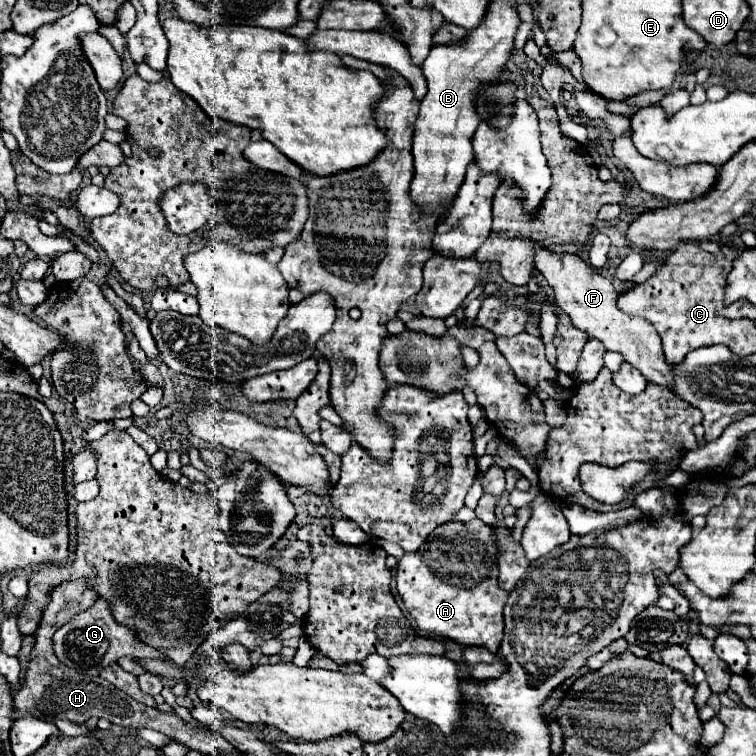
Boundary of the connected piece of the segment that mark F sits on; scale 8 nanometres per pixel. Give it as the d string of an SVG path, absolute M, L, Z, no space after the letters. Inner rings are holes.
M545 246L535 248L535 268L545 276L555 292L555 302L569 314L575 328L587 332L591 338L605 338L605 348L619 352L625 360L637 368L649 382L671 386L671 364L665 362L661 350L661 338L655 328L637 316L629 316L617 308L617 292L611 280L597 274L585 260L575 254L553 254Z

